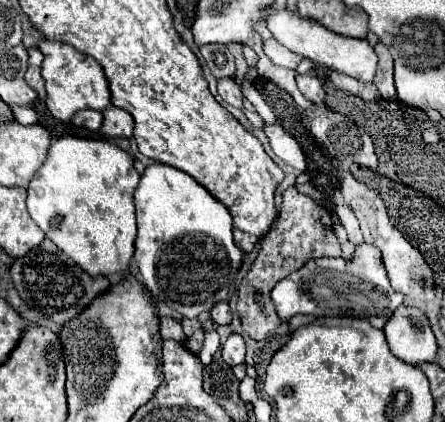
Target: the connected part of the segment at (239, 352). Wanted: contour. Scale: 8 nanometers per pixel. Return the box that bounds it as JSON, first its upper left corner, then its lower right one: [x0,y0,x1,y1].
[221,334,245,366]

